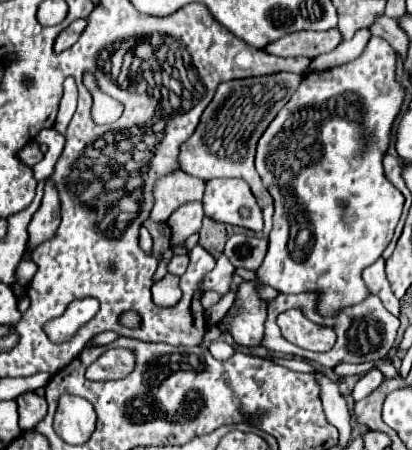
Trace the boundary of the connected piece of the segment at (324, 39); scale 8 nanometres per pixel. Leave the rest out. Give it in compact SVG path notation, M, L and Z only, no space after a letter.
M338 29L328 31L298 31L290 33L274 43L268 43L264 47L266 53L278 55L278 57L318 57L322 53L332 51L342 41Z

